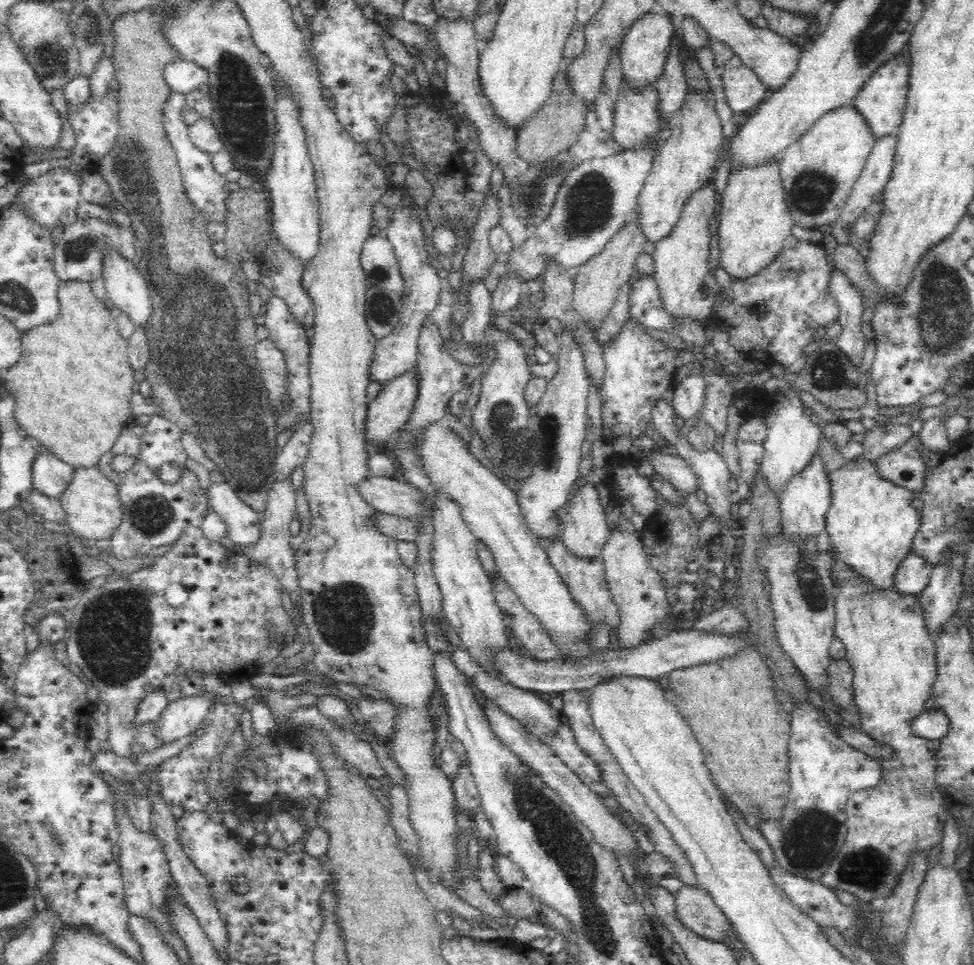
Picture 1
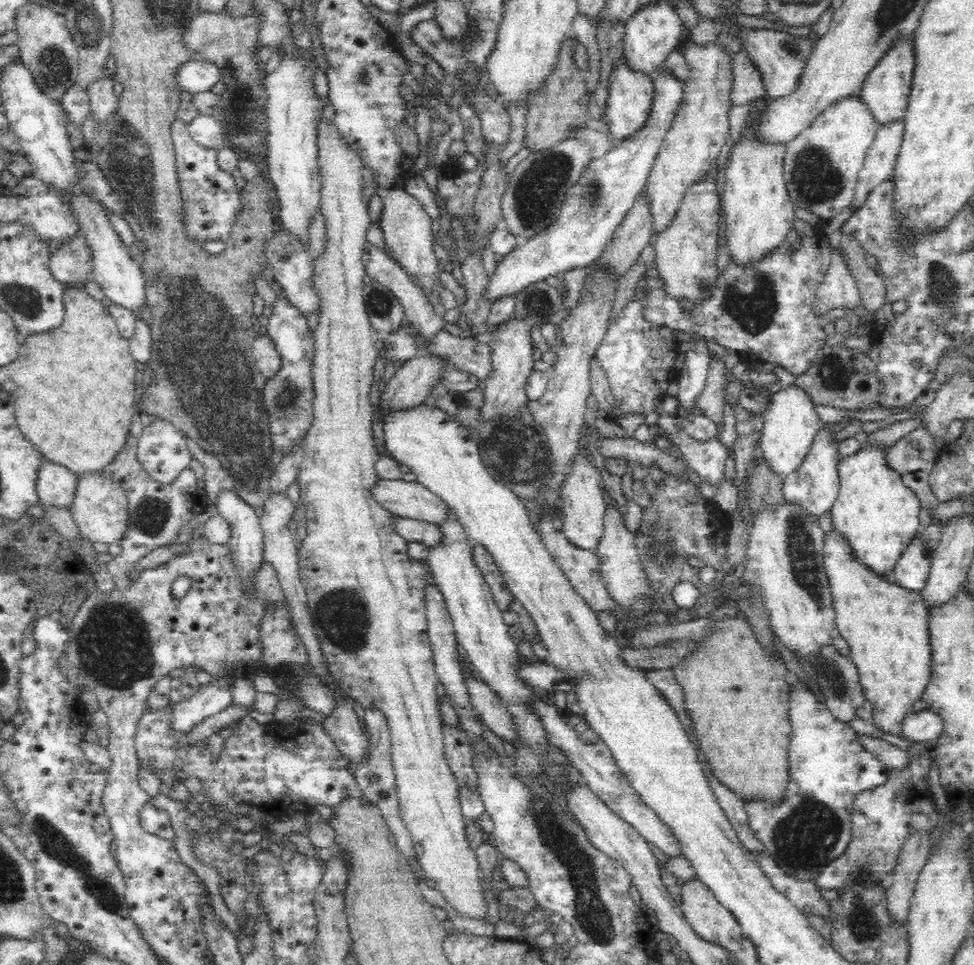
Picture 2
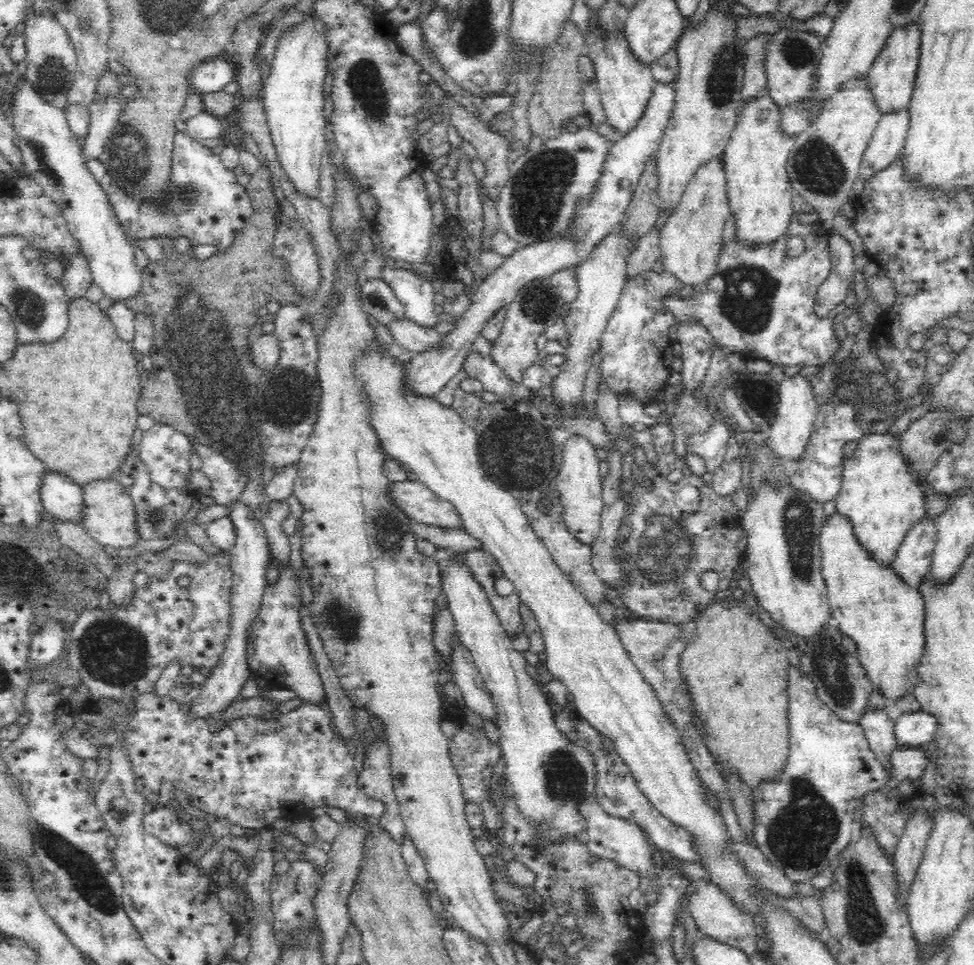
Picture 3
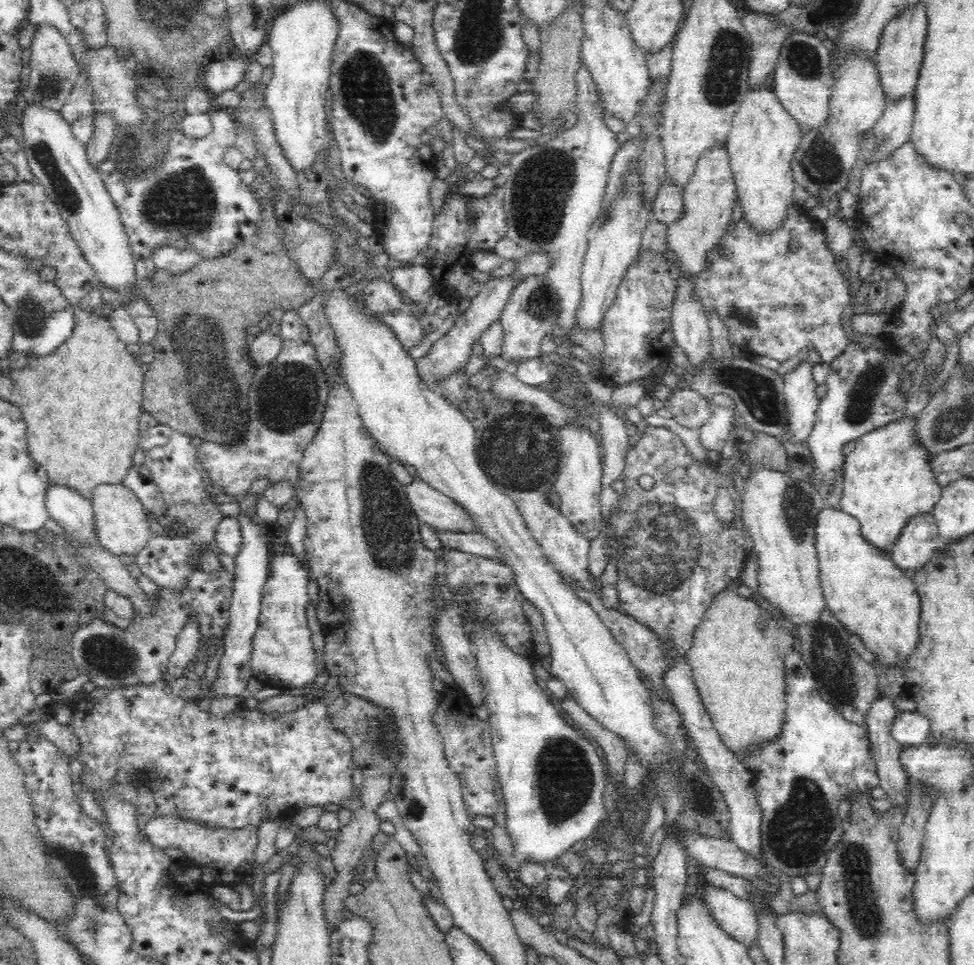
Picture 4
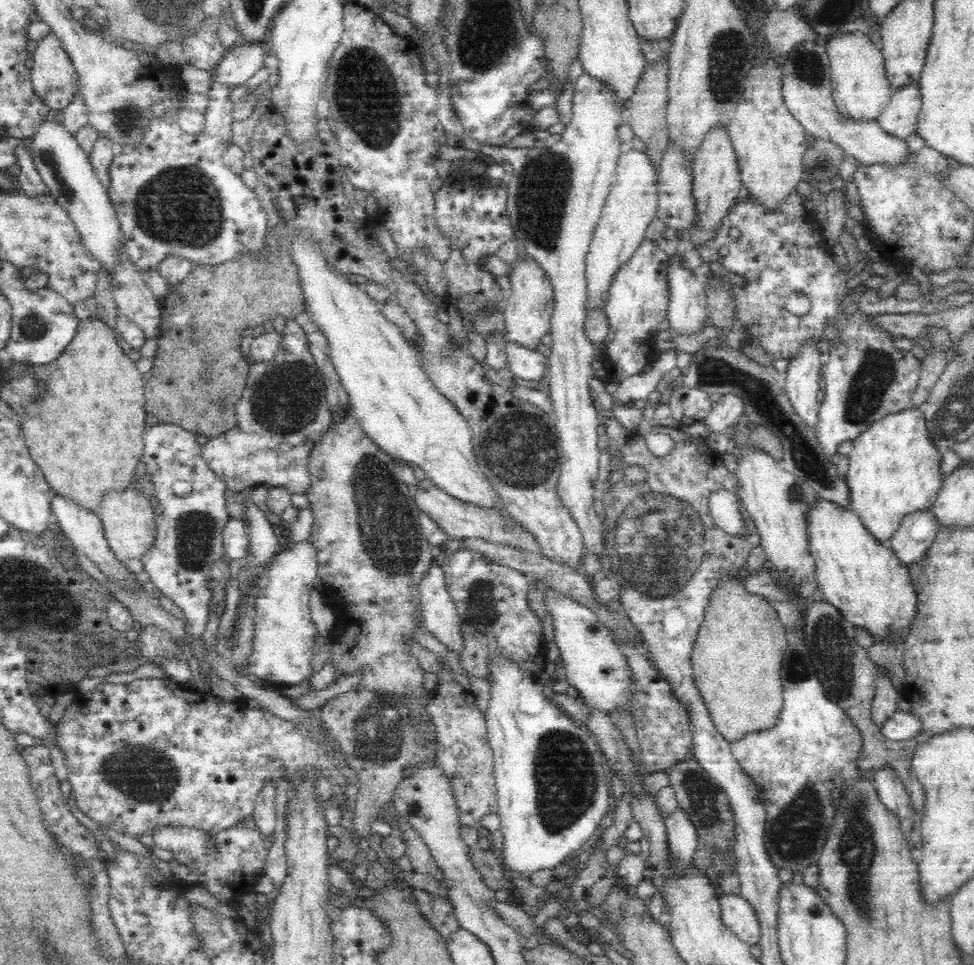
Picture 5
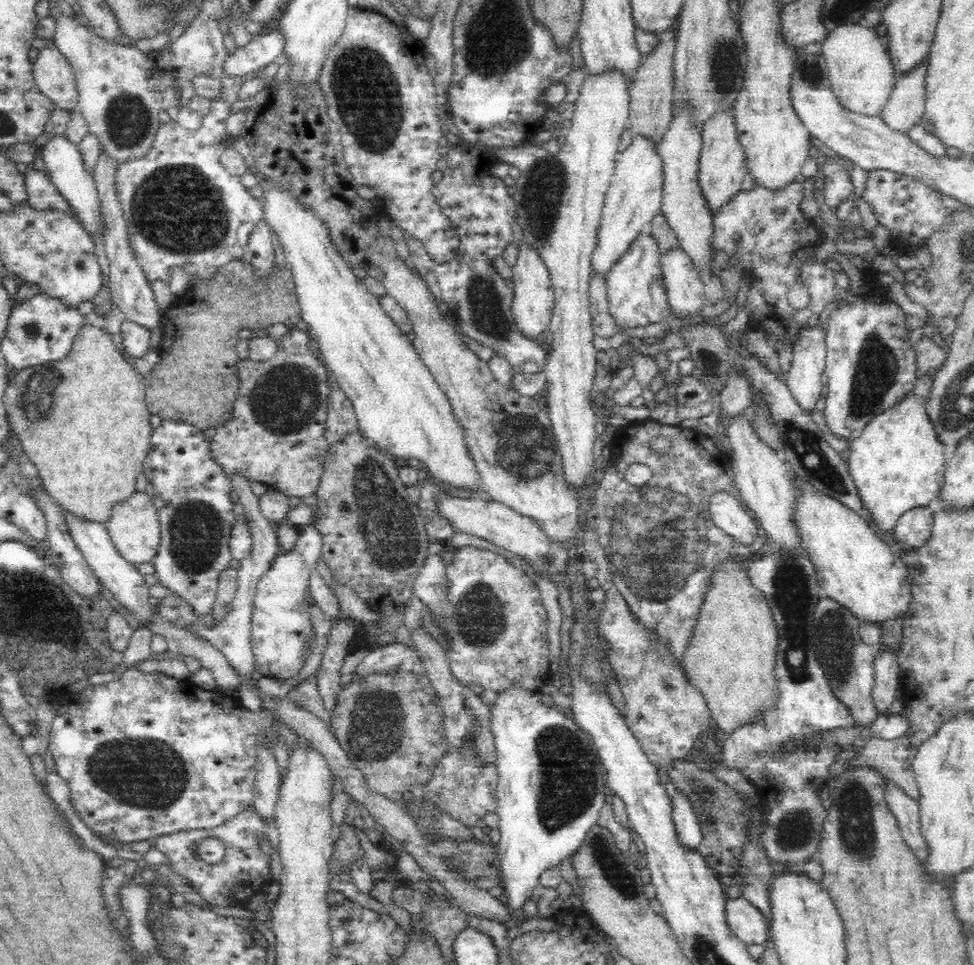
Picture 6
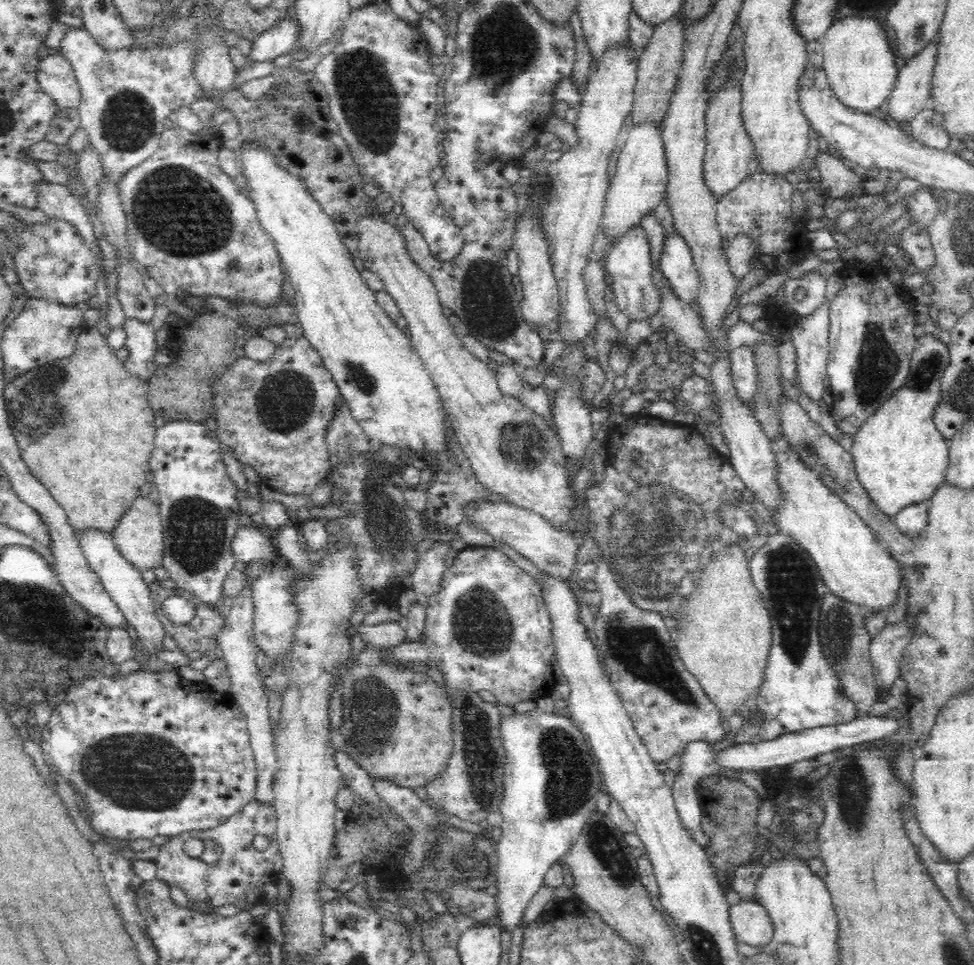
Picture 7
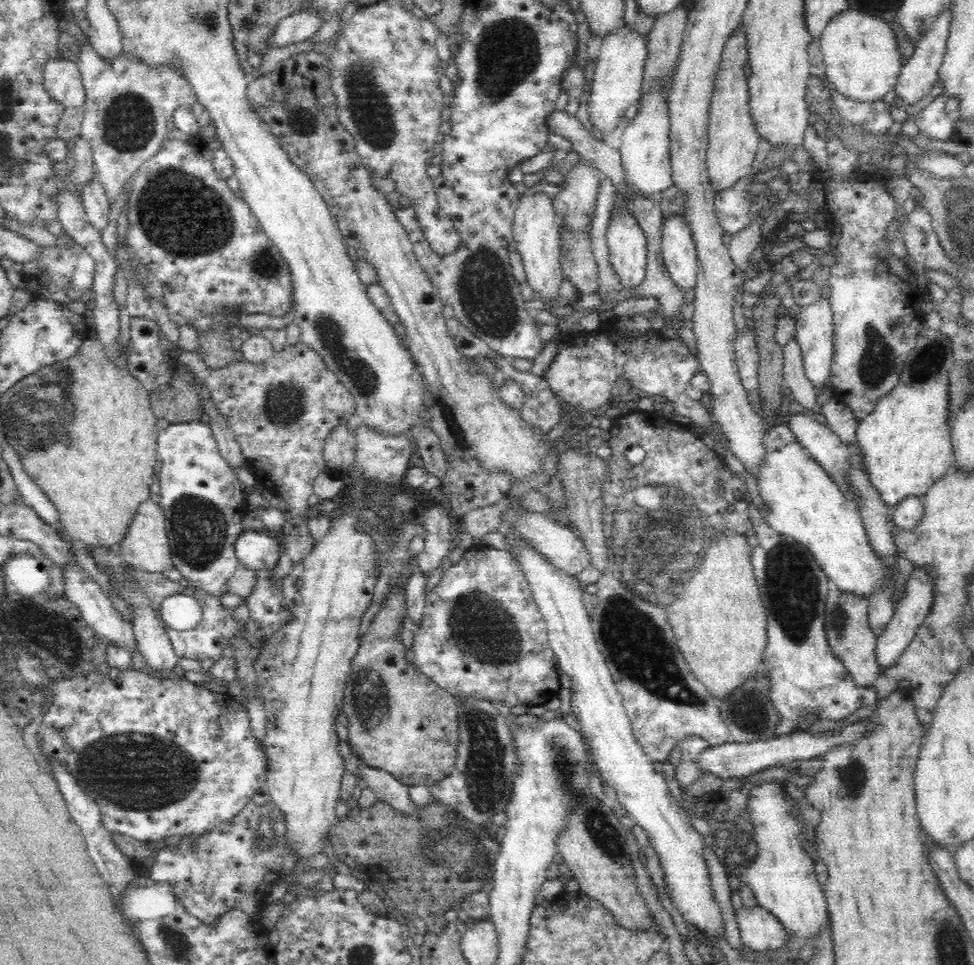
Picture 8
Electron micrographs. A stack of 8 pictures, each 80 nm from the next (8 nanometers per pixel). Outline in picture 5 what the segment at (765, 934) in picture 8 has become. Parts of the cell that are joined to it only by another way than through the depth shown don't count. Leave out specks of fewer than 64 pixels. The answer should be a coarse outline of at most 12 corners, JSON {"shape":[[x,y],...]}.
{"shape":[[716,890],[724,926],[750,948],[760,931],[754,907],[742,895]]}

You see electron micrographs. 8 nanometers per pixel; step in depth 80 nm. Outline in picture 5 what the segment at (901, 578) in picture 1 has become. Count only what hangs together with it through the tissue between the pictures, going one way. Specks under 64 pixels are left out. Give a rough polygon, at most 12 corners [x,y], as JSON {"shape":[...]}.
{"shape":[[932,510],[907,514],[892,538],[900,566],[918,565],[936,544]]}

